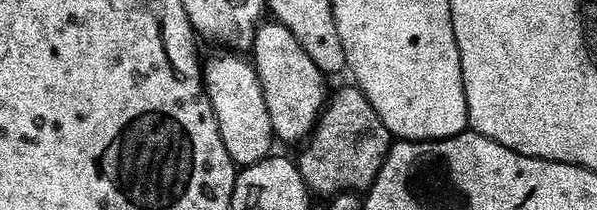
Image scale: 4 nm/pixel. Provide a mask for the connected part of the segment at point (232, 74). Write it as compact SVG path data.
M229 49L220 53L222 55L204 60L205 95L211 101L215 121L219 121L219 137L223 137L227 153L238 168L250 167L274 150L275 136L271 129L271 117L267 117L267 101L263 101L263 89L252 62L244 54Z

